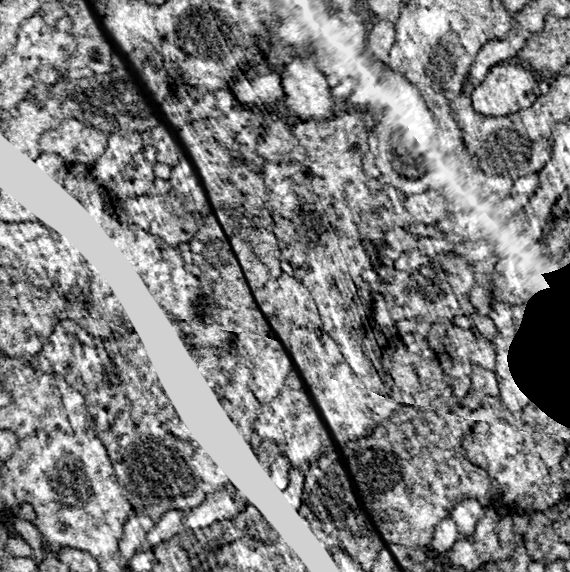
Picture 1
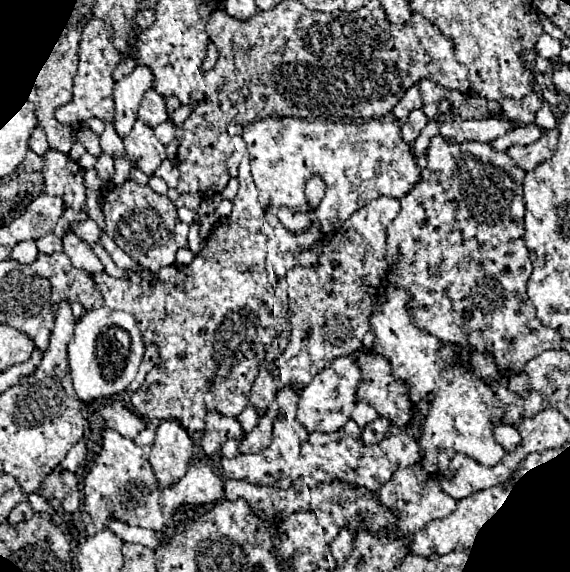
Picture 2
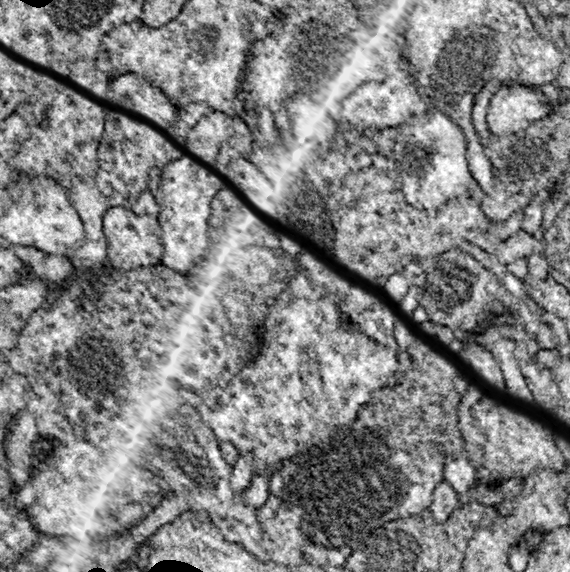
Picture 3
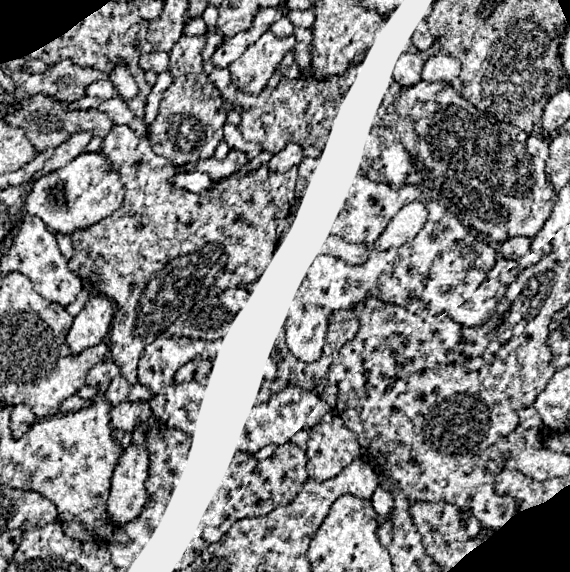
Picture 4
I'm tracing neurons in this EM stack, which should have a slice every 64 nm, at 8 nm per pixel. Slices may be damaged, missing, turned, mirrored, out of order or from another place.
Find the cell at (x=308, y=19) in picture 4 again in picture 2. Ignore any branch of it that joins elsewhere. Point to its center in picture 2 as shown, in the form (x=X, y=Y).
(x=128, y=91)

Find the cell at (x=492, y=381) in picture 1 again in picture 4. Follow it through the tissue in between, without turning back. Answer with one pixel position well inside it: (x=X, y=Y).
(x=283, y=27)

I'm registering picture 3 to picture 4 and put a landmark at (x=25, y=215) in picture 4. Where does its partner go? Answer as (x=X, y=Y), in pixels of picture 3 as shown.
(x=439, y=108)

